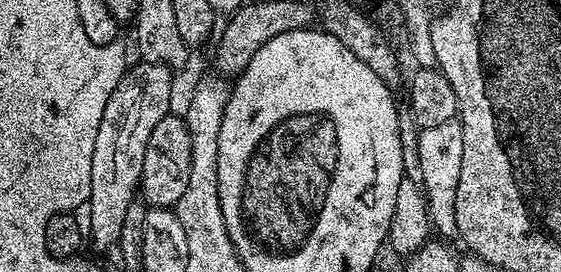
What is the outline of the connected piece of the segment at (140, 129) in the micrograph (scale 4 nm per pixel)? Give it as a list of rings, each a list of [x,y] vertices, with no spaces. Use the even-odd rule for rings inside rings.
[[[140,60],[137,63],[137,66],[135,63],[124,71],[118,88],[114,88],[110,100],[106,100],[106,112],[102,112],[102,124],[98,124],[98,136],[94,140],[94,156],[90,160],[90,196],[86,203],[89,214],[86,230],[90,235],[90,242],[100,250],[106,249],[107,246],[115,247],[119,243],[122,223],[126,221],[126,208],[130,208],[130,204],[138,198],[142,164],[146,156],[146,144],[150,144],[150,132],[154,132],[158,120],[165,118],[173,109],[173,71],[161,62]]]

